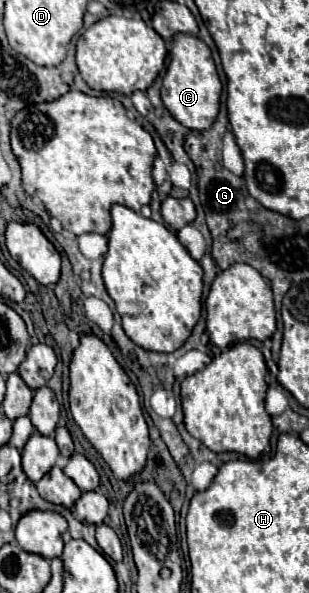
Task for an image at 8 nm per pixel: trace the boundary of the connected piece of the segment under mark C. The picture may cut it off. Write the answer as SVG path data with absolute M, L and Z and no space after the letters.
M179 33L171 41L169 51L169 67L161 85L161 99L167 111L189 129L209 129L219 113L219 97L221 97L221 81L211 57L209 47L195 35Z

